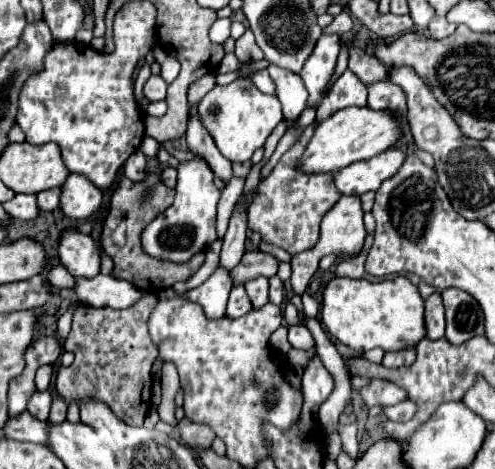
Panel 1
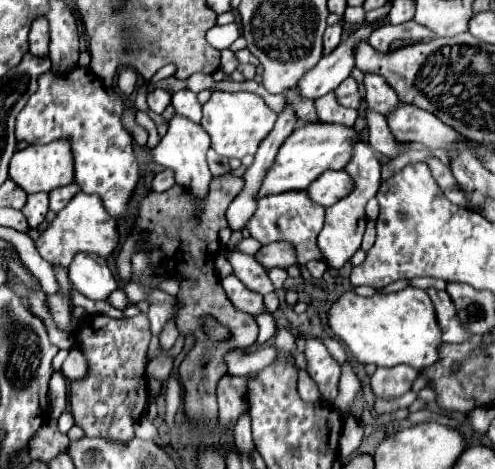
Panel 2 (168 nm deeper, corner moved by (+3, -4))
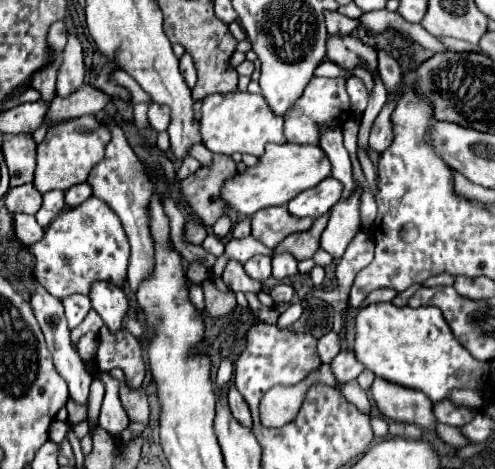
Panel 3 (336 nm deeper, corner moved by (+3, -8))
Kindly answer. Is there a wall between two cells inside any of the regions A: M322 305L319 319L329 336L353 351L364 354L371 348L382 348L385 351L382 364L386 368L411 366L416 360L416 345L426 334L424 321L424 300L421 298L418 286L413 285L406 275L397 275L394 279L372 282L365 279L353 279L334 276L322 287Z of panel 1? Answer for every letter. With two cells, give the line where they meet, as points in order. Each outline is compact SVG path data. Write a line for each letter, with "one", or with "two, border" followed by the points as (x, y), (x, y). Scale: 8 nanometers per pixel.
A: two, border (415, 345), (389, 350), (386, 353)

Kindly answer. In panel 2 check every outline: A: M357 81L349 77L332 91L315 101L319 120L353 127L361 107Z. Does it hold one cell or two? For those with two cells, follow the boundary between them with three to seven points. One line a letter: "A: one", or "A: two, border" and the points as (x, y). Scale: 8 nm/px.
A: two, border (335, 91), (334, 95), (342, 105), (357, 111)

